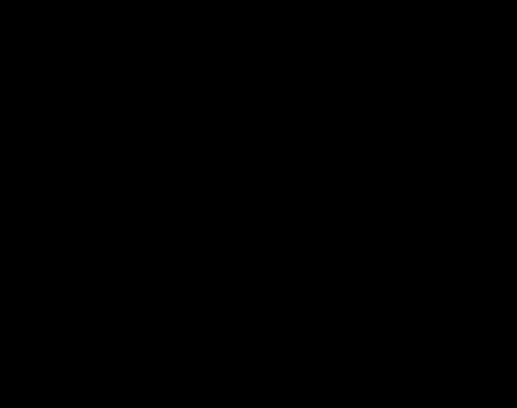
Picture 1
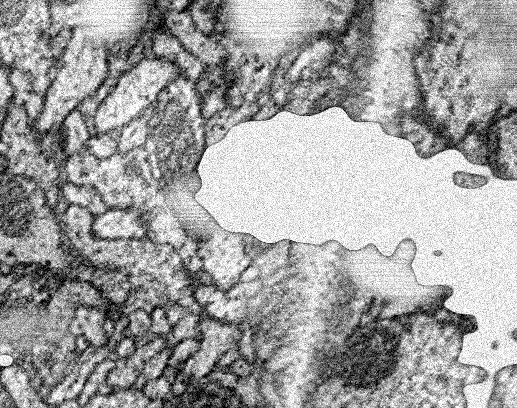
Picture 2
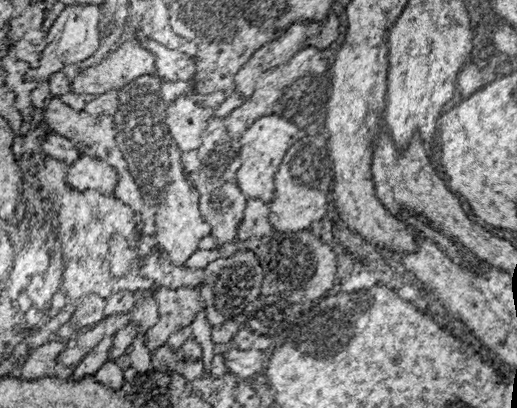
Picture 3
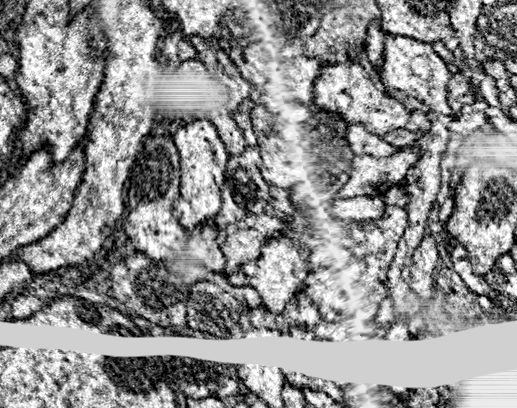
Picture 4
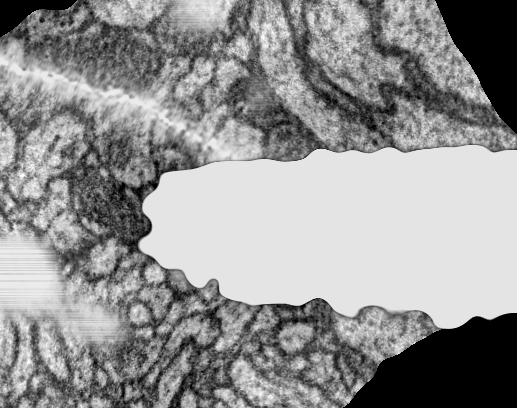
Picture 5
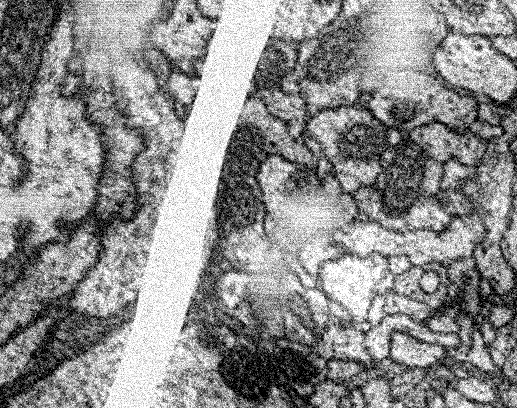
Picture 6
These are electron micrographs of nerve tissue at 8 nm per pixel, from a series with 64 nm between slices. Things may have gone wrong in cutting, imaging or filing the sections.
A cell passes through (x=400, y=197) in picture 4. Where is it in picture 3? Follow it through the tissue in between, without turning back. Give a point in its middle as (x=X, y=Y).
(x=56, y=146)

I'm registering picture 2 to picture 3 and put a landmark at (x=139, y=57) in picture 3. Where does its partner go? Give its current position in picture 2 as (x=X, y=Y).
(x=161, y=67)

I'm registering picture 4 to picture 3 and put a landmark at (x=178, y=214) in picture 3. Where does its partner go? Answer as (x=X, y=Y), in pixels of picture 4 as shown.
(x=283, y=253)

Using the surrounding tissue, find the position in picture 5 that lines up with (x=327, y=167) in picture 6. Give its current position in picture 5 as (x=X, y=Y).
(x=157, y=147)

